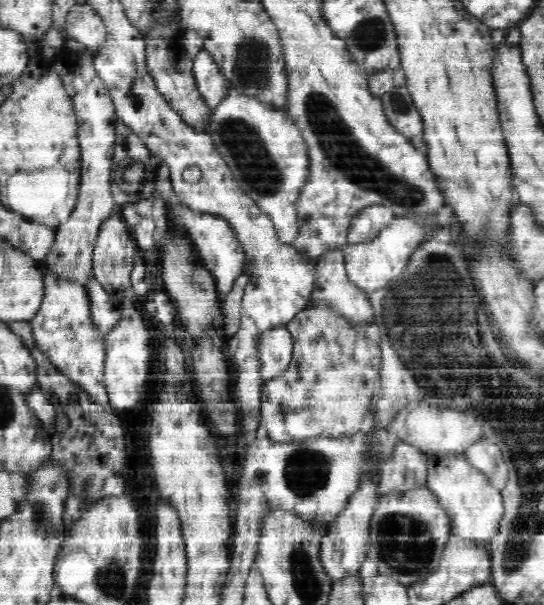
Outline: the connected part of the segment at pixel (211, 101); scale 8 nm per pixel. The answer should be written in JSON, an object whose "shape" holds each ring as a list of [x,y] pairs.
{"shape":[[[205,49],[193,59],[193,73],[198,93],[209,110],[217,108],[227,94],[227,80]]]}

